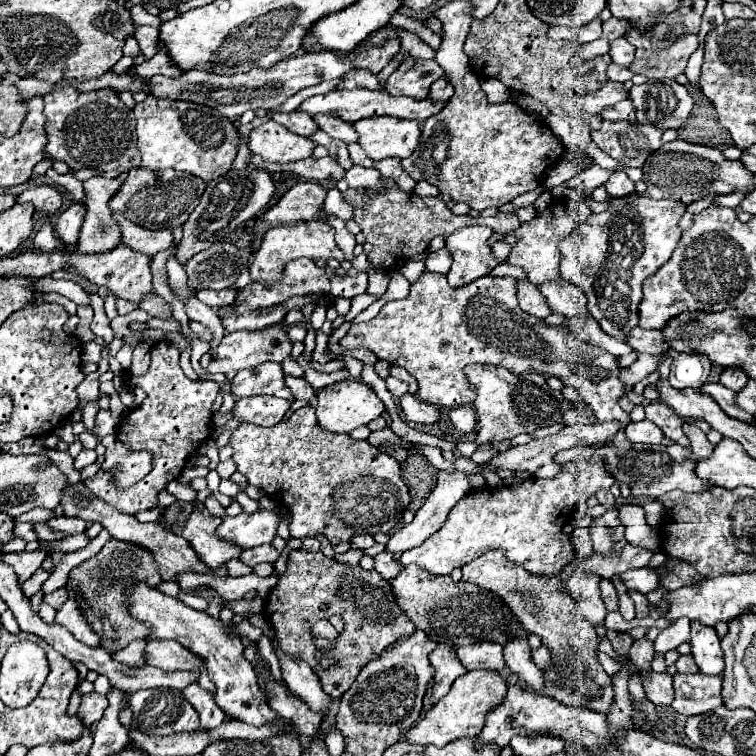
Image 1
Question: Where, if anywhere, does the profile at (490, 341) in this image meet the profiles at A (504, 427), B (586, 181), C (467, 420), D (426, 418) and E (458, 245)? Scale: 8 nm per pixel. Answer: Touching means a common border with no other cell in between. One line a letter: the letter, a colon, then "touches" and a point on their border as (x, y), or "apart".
A: touches (495, 365)
B: apart
C: touches (460, 405)
D: touches (427, 401)
E: touches (465, 284)

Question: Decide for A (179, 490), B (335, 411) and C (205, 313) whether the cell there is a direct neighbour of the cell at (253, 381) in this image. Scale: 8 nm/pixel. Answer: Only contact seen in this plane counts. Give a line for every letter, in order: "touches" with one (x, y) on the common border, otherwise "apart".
A: apart
B: apart
C: apart

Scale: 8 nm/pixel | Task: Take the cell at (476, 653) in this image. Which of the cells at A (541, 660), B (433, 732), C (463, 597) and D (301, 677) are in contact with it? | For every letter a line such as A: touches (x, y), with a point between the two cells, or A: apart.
A: apart
B: touches (483, 669)
C: touches (482, 641)
D: apart

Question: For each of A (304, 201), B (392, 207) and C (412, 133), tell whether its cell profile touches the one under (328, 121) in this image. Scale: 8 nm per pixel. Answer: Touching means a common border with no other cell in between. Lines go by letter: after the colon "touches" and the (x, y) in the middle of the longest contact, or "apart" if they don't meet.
A: apart
B: apart
C: touches (356, 132)

